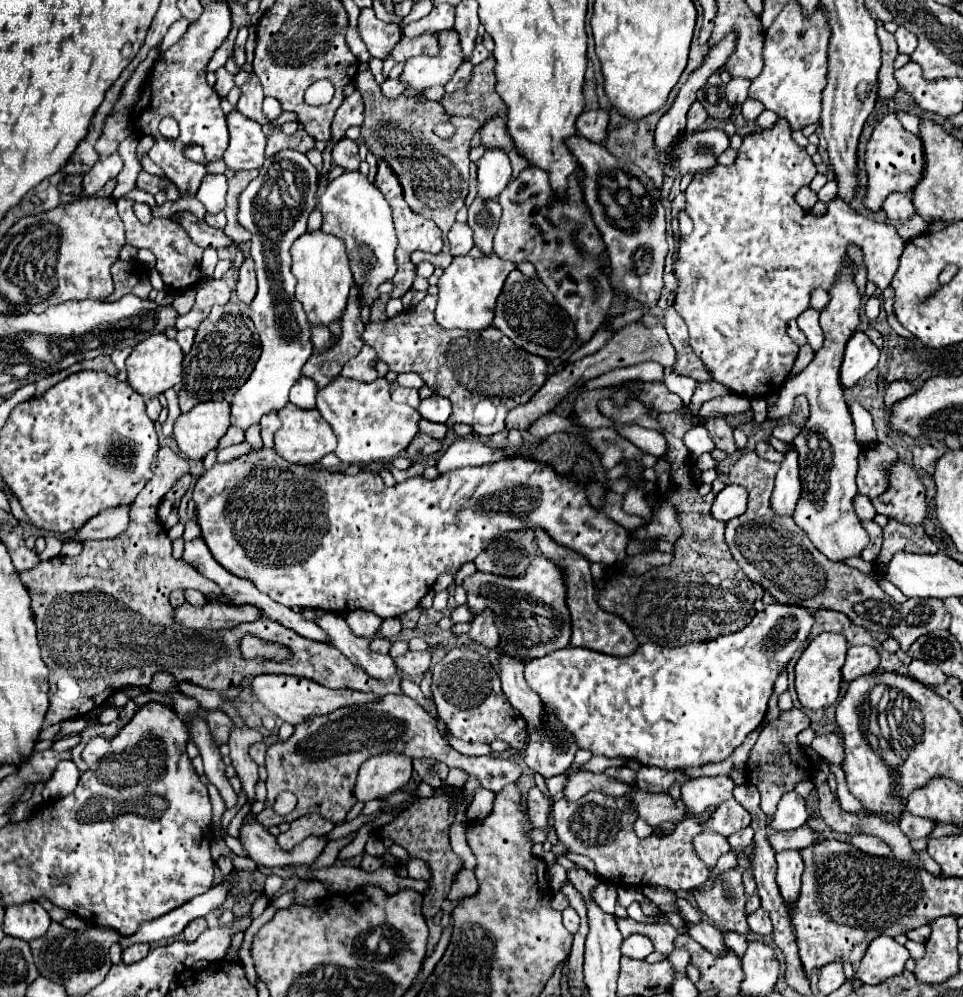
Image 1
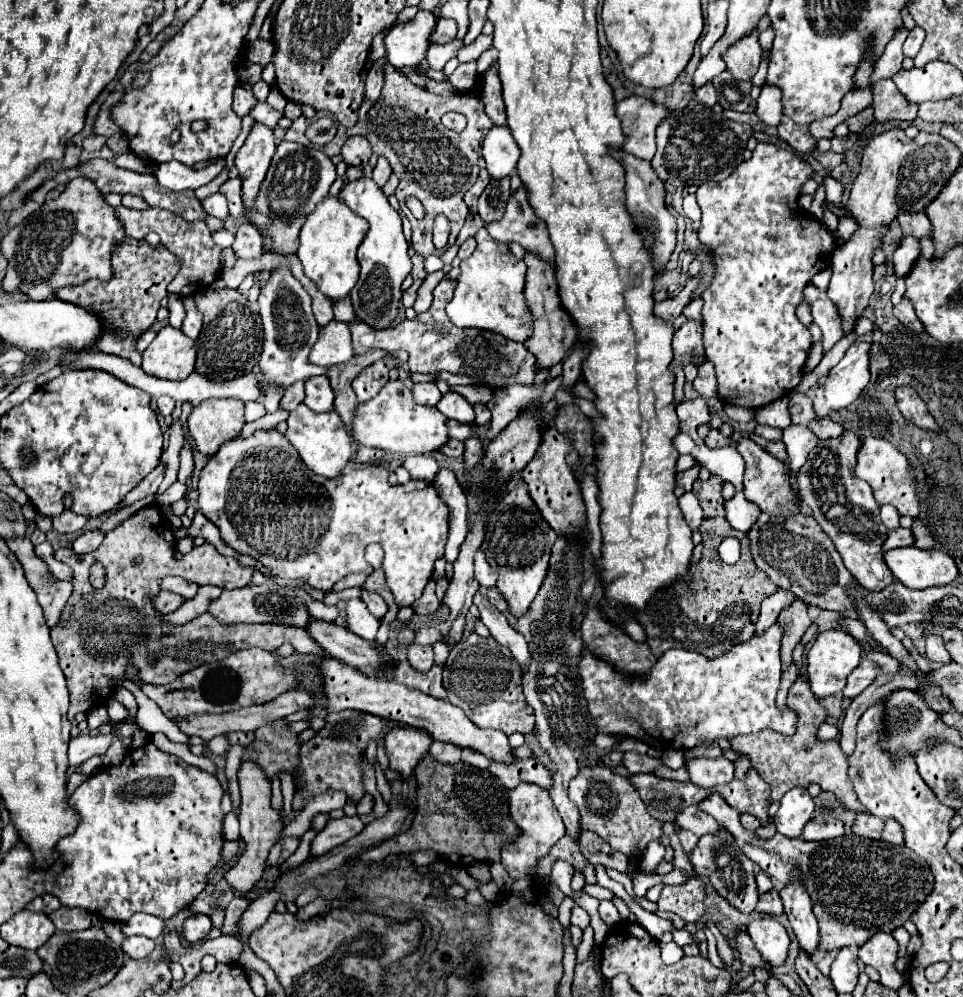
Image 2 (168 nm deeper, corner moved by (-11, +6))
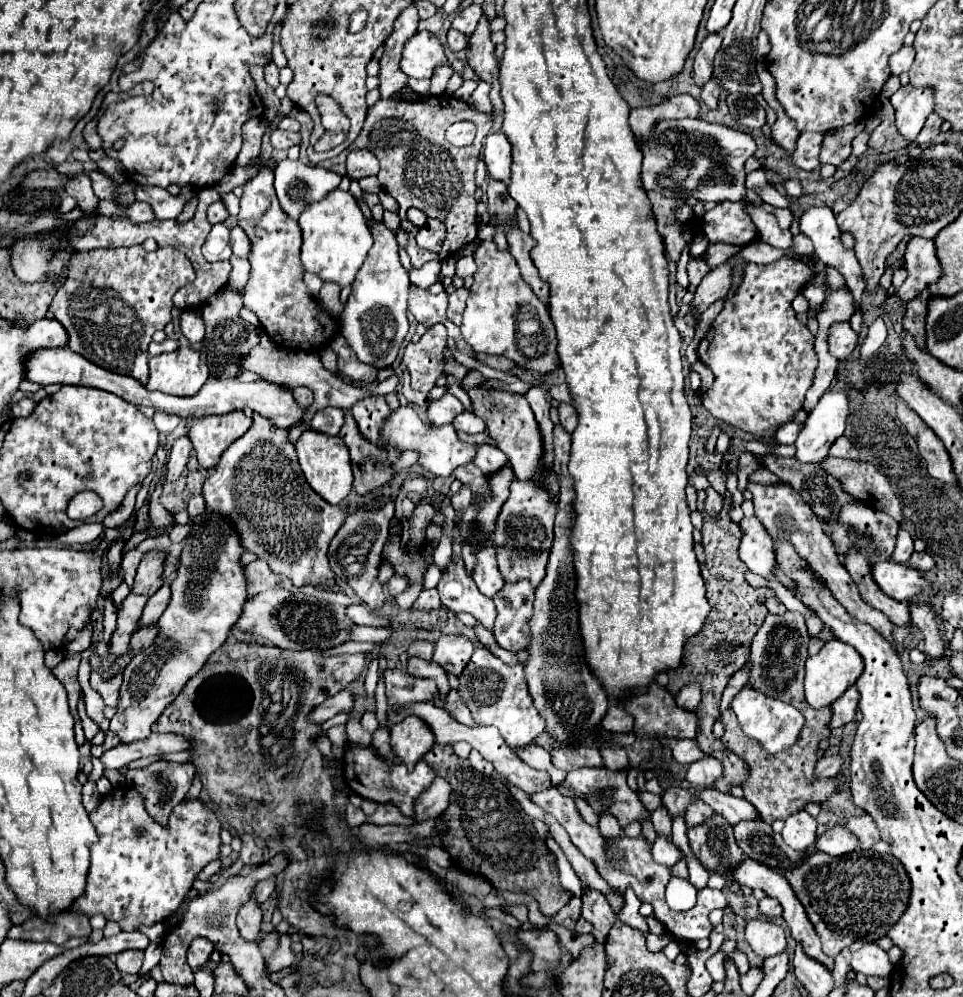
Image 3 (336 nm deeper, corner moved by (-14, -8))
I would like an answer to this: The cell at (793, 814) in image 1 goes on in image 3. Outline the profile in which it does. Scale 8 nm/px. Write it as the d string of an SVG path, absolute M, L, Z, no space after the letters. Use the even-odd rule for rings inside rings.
M800 810L786 818L786 826L782 830L784 842L794 850L808 850L816 842L816 820L806 812Z

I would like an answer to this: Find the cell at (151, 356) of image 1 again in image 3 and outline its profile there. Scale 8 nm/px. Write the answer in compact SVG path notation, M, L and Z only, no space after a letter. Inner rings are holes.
M180 346L180 350L150 358L150 380L148 390L158 390L172 396L194 396L210 372L200 352L190 346Z

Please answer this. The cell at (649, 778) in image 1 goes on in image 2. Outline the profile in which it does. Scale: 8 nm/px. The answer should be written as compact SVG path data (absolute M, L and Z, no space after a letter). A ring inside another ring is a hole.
M625 752L623 754L623 766L631 772L649 772L653 774L661 766L661 758L651 758L651 756L641 756L637 752Z

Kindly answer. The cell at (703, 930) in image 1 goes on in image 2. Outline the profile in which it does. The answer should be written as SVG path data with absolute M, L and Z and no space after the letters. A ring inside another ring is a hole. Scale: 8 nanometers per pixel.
M737 930L733 936L733 942L737 946L737 956L743 964L751 966L751 968L771 968L769 964L765 964L755 948L755 944L751 944L751 936L747 936L747 932Z

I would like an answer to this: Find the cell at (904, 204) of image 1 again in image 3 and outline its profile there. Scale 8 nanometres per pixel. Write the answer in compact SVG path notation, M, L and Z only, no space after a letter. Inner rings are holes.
M918 236L910 238L904 254L904 268L908 270L908 278L902 288L896 288L894 294L898 295L902 302L908 302L916 298L926 286L936 284L942 276L942 266L936 258L934 242Z

